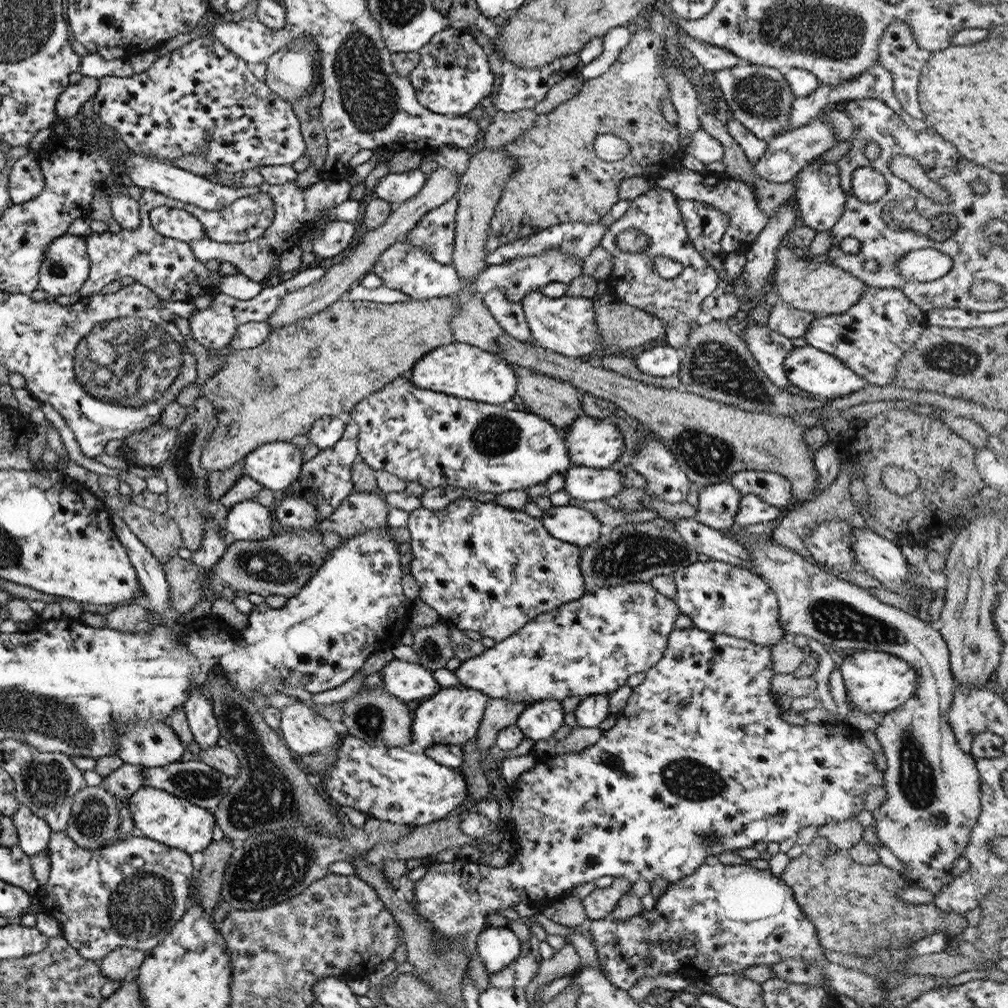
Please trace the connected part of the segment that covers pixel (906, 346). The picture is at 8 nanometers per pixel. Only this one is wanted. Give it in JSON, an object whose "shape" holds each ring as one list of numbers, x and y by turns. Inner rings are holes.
{"shape":[[868,286,862,296,847,312,820,315,808,325,803,337,810,346,843,360,870,384,886,386,892,384,898,361,913,348,928,326,927,314,910,301,899,286,887,289]]}

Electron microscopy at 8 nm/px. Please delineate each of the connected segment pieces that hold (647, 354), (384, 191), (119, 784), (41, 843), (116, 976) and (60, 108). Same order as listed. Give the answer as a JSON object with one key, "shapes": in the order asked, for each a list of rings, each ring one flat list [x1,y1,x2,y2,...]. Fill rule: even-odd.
{"shapes":[[[670,345,644,350,636,358,638,368,650,376,672,376,679,373,682,351]],[[420,168,404,173,389,173,384,176,375,188,374,197,396,205,420,193,426,184,426,174]],[[124,763,112,774,103,778,102,786,110,795,118,799,128,799,136,790,146,787,145,766]],[[19,805,16,814,11,816,17,830,17,845,29,857,47,850,51,839,51,828,27,807]],[[120,946,100,960,100,970,108,981,126,981,144,962,148,952]],[[83,76,78,83,68,85,60,94,55,104,55,110,61,120,67,120,79,115,81,106,87,100,93,98,99,86,99,79]]]}

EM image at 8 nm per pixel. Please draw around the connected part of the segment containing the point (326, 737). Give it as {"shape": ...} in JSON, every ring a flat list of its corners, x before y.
{"shape":[[302,701,282,709,280,730,287,747,300,757,339,744,339,736,330,722]]}

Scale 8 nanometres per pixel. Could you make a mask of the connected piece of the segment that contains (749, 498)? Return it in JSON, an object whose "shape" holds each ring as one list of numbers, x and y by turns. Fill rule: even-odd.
{"shape":[[755,494,743,495,740,499,739,509,735,516,735,527,773,522,778,518,780,509,772,506]]}

